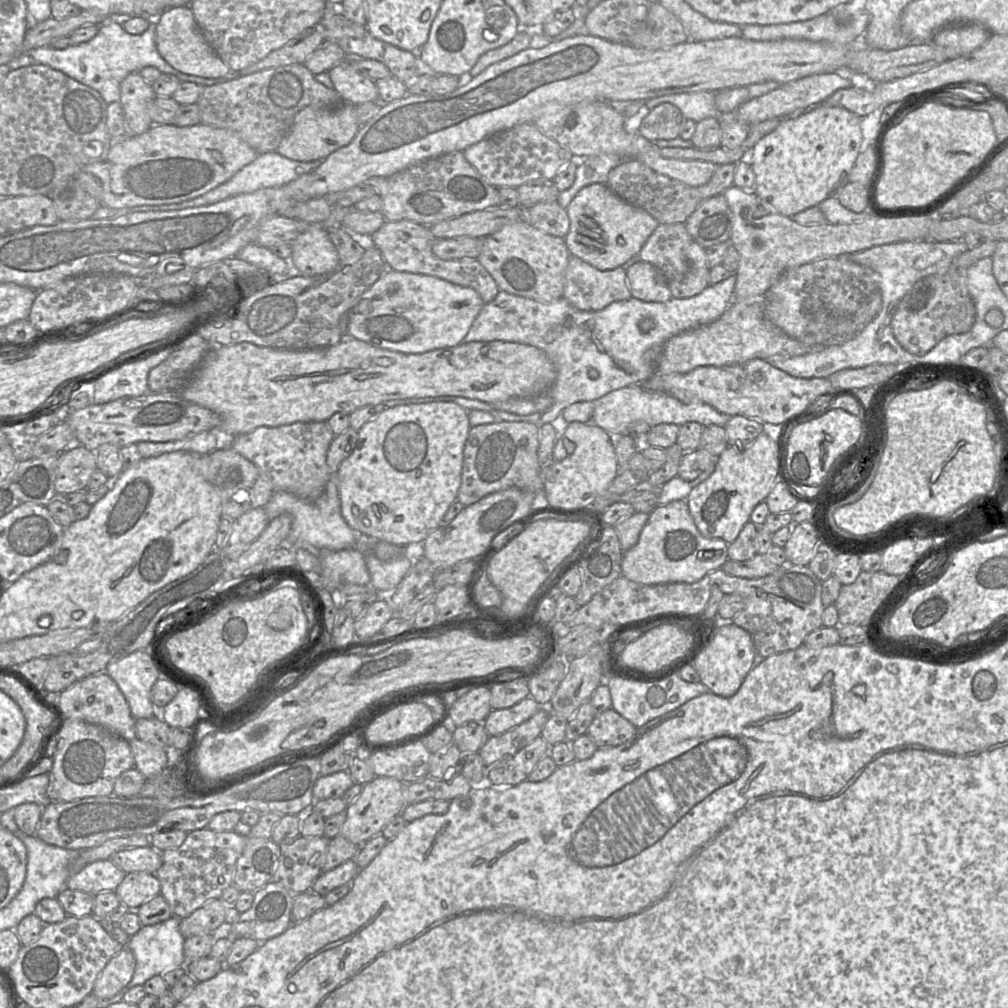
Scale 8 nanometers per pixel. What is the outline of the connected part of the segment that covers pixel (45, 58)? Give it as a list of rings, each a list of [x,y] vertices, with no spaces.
[[[108,17],[99,25],[98,33],[87,42],[73,44],[64,49],[53,49],[47,46],[35,48],[28,53],[16,56],[7,65],[10,70],[16,70],[35,63],[47,65],[96,90],[107,104],[120,102],[120,84],[123,79],[130,73],[138,72],[147,66],[155,67],[161,73],[175,75],[182,82],[193,82],[202,86],[211,86],[243,76],[240,72],[229,71],[220,78],[204,78],[184,74],[176,70],[161,57],[157,50],[155,42],[156,27],[155,20],[150,19],[146,31],[142,34],[130,34],[123,28],[121,19]]]

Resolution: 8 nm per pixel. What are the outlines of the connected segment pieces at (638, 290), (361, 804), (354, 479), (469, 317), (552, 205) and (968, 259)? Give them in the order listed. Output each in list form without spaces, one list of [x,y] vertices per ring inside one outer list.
[[[648,262],[635,263],[626,274],[634,298],[645,302],[665,302],[673,297],[663,274]]]
[[[375,777],[371,782],[363,785],[358,798],[347,806],[346,820],[340,830],[340,836],[361,846],[372,837],[380,834],[394,817],[401,815],[405,807],[403,790],[404,784],[390,777]]]
[[[435,402],[419,405],[397,406],[385,409],[376,418],[366,423],[358,431],[358,441],[351,455],[345,459],[337,471],[337,486],[341,502],[341,514],[347,524],[362,535],[373,540],[381,540],[394,545],[420,545],[436,529],[441,527],[441,521],[450,505],[457,500],[461,484],[463,454],[471,426],[468,411],[454,402]]]
[[[387,270],[348,312],[346,338],[403,354],[455,347],[462,343],[484,304],[471,287],[435,276]]]
[[[538,202],[523,210],[523,219],[540,231],[565,238],[570,229],[567,210],[554,202]]]
[[[986,240],[977,247],[967,249],[952,260],[945,273],[921,278],[903,296],[893,314],[891,327],[894,337],[905,350],[924,355],[946,336],[965,333],[972,328],[976,309],[968,291],[966,272],[978,260],[992,257],[997,242]]]

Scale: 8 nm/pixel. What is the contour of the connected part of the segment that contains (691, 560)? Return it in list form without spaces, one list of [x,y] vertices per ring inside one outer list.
[[[686,500],[658,505],[650,514],[637,543],[625,551],[621,575],[640,584],[694,583],[708,572],[720,569],[728,558],[728,543],[704,537],[690,514]]]

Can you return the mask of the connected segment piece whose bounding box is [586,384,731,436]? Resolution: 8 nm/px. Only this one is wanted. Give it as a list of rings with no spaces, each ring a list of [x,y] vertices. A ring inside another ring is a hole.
[[[633,384],[609,392],[595,400],[594,403],[593,417],[586,423],[590,426],[601,427],[611,436],[630,435],[633,424],[639,421],[644,421],[651,427],[662,423],[680,426],[692,421],[698,422],[703,426],[718,425],[724,427],[731,417],[705,402],[683,403],[670,394],[649,390],[641,384]]]

